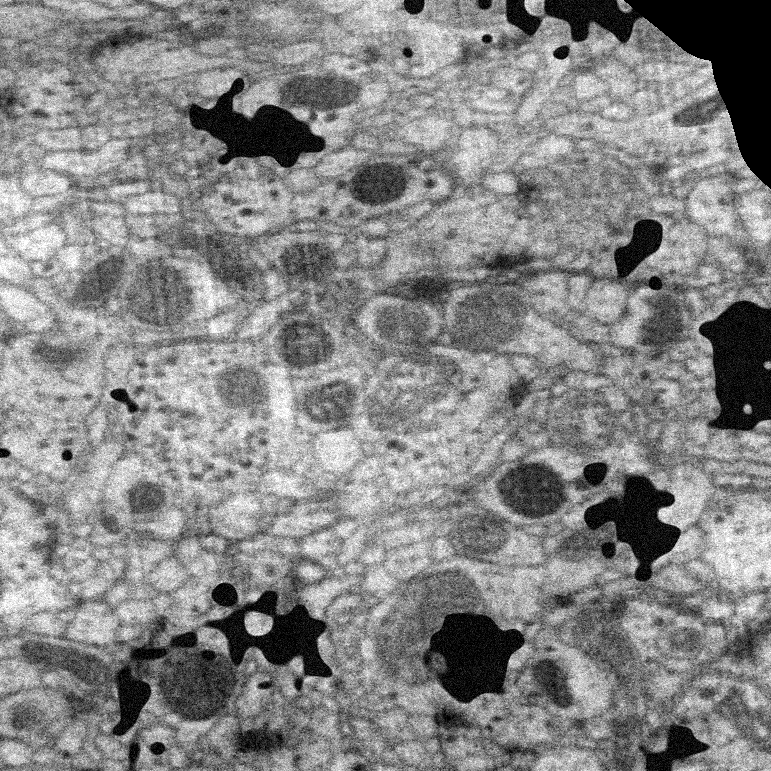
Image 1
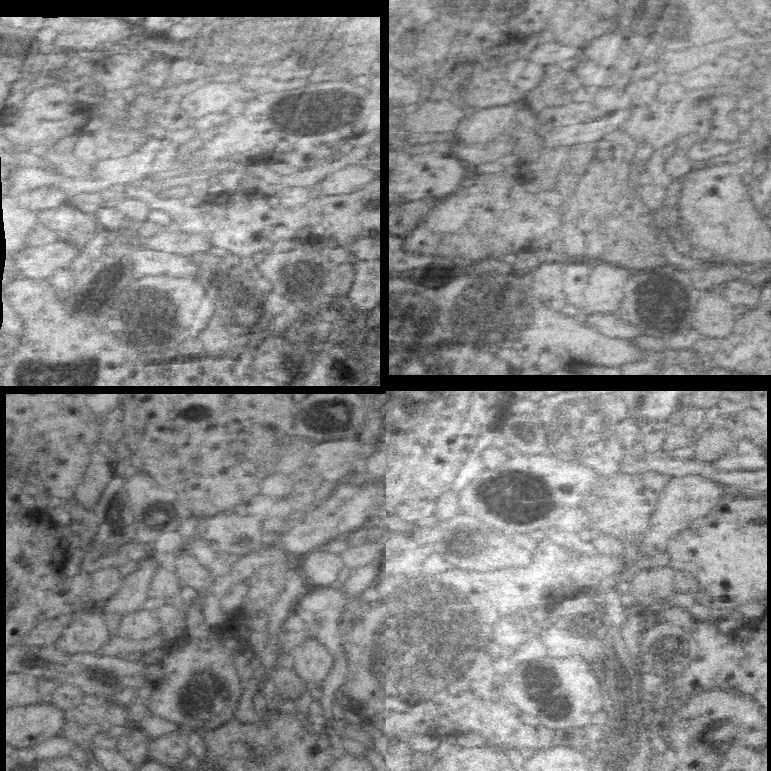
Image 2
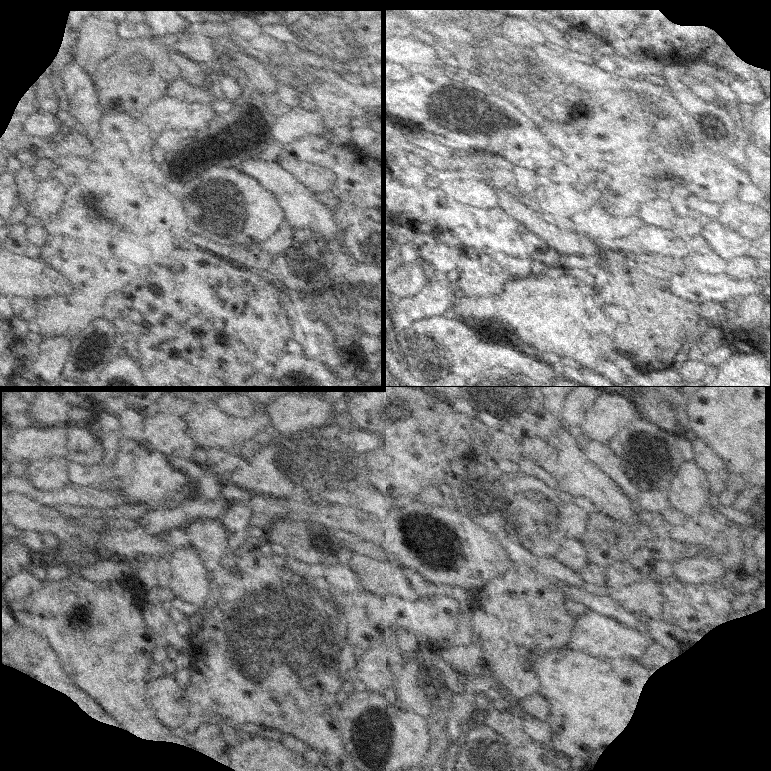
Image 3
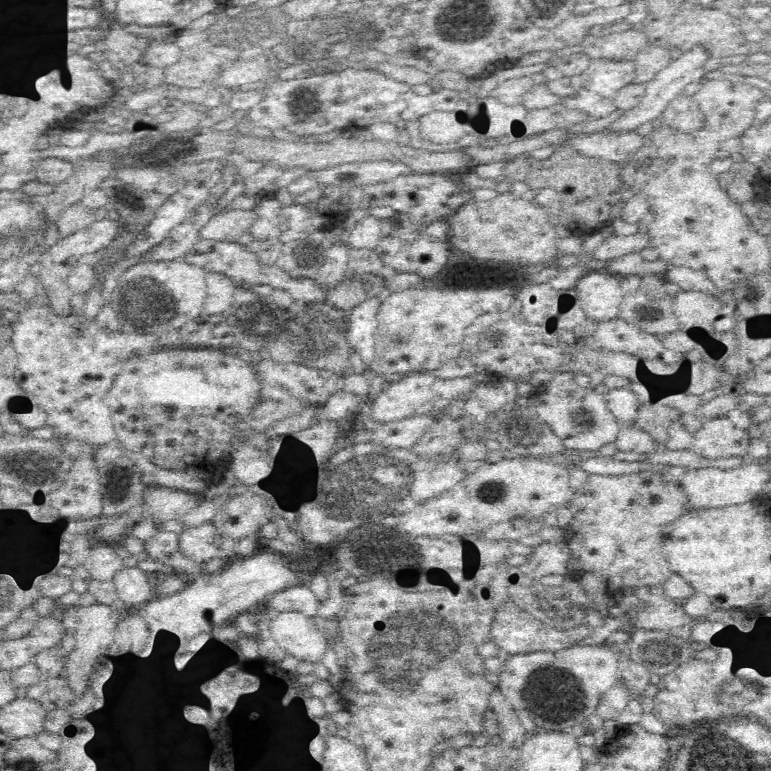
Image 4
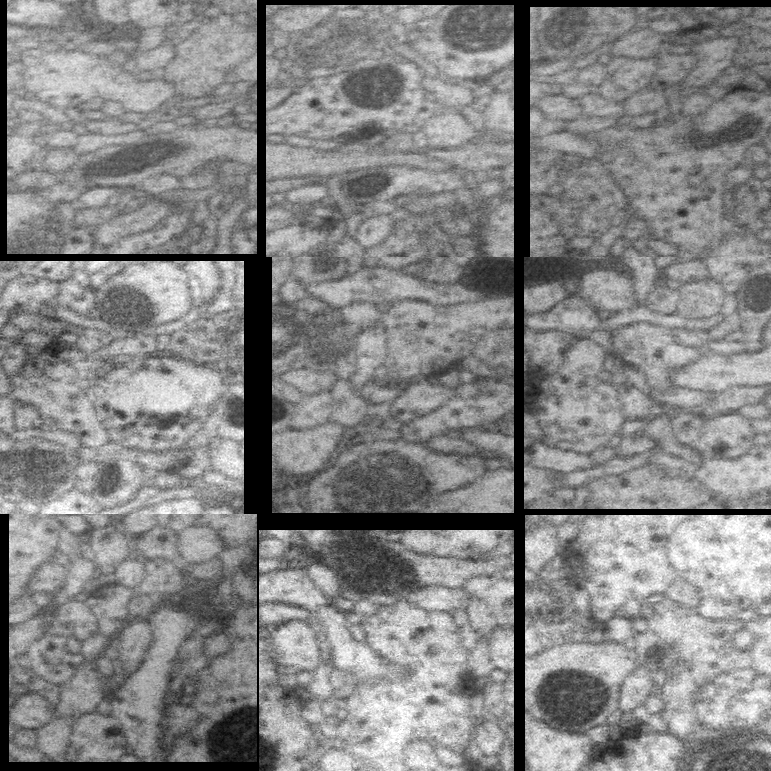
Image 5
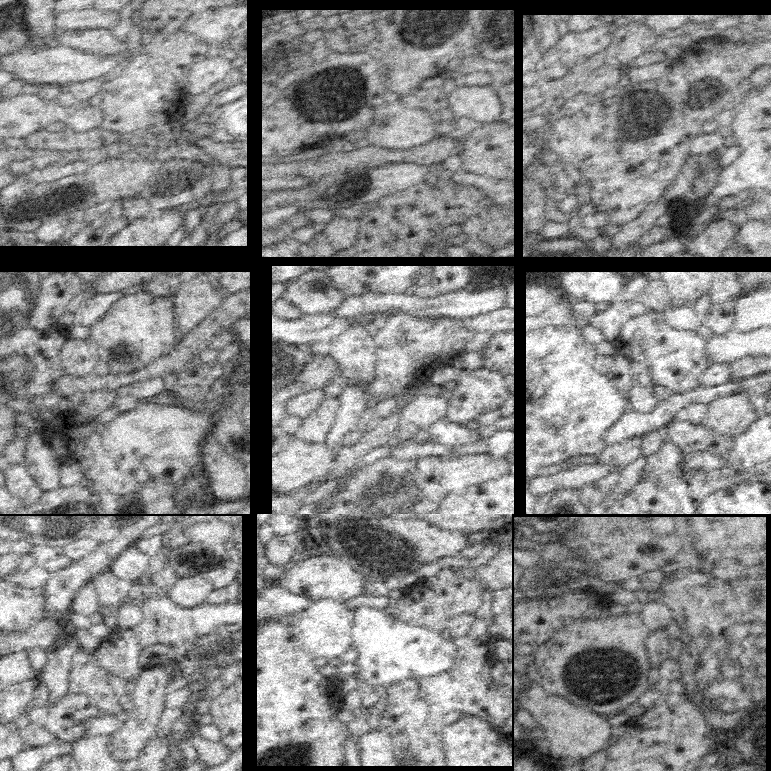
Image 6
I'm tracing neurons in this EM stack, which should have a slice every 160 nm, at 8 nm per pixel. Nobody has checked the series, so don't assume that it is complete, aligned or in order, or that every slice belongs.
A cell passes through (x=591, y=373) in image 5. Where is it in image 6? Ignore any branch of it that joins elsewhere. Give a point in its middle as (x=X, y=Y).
(x=569, y=407)

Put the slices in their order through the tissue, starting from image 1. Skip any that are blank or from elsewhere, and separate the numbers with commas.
1, 2, 3, 4, 5, 6

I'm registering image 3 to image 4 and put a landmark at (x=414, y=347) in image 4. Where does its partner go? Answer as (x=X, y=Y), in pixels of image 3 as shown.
(x=428, y=375)

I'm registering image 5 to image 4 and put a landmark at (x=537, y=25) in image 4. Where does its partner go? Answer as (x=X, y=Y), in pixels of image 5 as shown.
(x=552, y=31)

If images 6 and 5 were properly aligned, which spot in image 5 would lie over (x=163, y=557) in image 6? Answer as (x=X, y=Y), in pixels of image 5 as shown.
(x=166, y=517)

